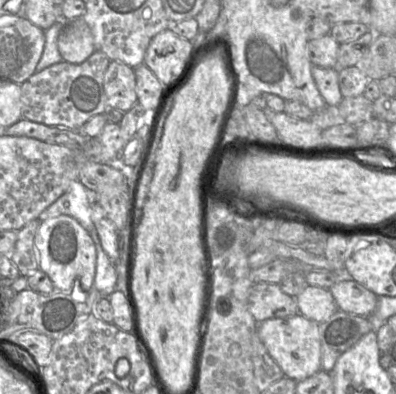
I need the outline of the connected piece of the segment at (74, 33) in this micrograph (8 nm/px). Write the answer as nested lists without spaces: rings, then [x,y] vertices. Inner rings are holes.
[[[83,19],[65,22],[57,45],[62,60],[71,64],[81,64],[96,51],[93,35]]]

